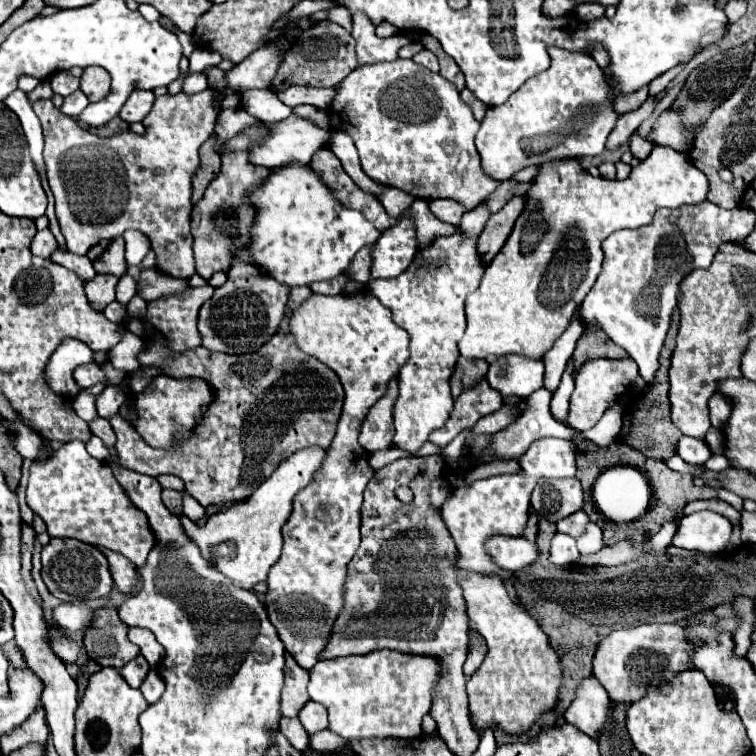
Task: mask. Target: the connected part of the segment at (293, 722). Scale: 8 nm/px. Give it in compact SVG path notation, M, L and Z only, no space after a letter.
M281 717L281 723L279 723L279 731L289 739L291 745L295 745L295 749L303 751L309 747L309 735L307 731L303 729L303 725L299 723L297 717Z

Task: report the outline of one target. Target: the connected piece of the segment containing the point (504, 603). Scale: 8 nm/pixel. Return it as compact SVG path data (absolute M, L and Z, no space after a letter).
M457 559L453 561L453 569L467 601L469 623L487 641L487 655L467 681L471 721L475 729L481 731L499 725L507 733L525 733L533 721L557 701L561 685L559 657L537 621L531 619L521 605L511 601L505 581L499 575L459 569Z

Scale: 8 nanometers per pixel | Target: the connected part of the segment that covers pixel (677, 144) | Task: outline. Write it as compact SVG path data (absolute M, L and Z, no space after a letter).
M665 111L653 125L649 139L655 145L663 145L663 147L673 147L675 151L687 151L685 145L685 125L681 121L681 117L673 111Z

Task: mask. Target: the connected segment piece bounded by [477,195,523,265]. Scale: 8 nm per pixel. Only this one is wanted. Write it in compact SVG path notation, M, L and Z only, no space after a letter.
M517 195L501 211L489 217L483 233L477 239L477 253L483 265L489 265L497 255L497 251L503 247L521 211L523 211L523 195Z

